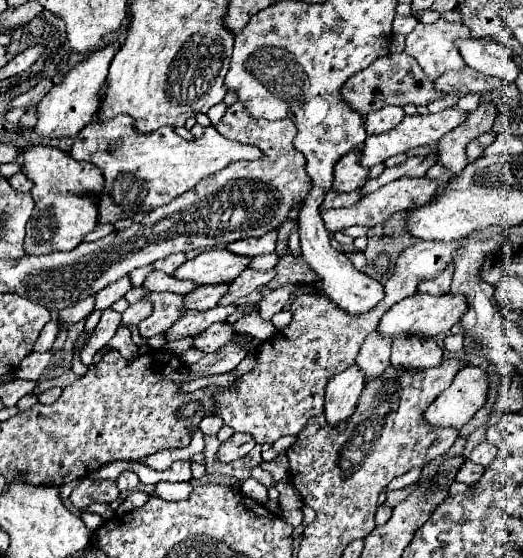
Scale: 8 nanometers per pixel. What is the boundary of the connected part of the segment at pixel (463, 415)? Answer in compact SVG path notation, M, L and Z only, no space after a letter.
M466 366L462 368L454 382L450 384L450 388L446 388L426 410L426 422L432 426L456 426L462 428L484 404L486 404L486 396L488 396L488 376L482 368L478 366Z

